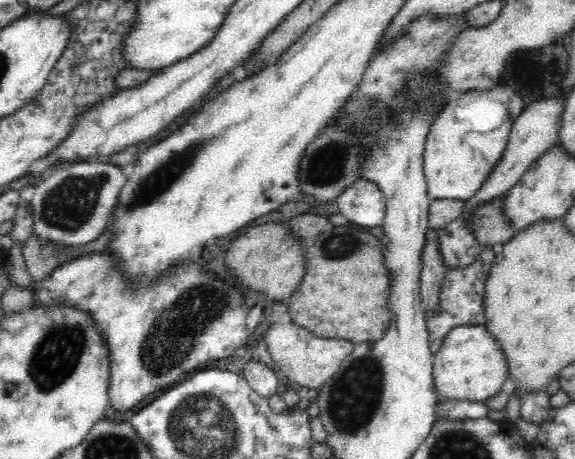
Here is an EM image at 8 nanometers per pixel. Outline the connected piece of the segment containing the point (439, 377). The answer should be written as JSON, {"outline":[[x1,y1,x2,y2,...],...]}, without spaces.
{"outline":[[484,325,457,326,446,334,440,349,433,354,434,389,442,401,484,402,507,386,506,378,509,378,509,365,505,353]]}

